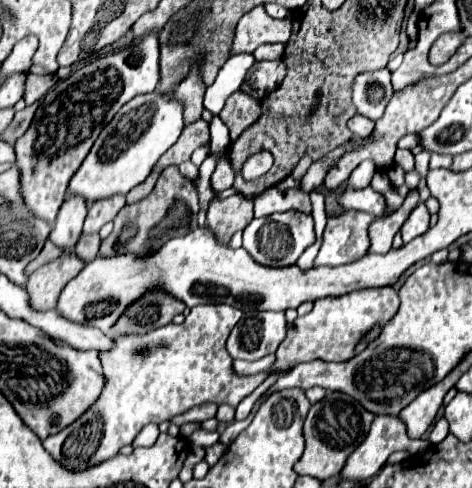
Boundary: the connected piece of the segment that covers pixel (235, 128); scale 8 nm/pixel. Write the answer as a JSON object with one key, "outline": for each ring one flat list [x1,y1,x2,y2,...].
{"outline":[[236,91,227,98,223,110,221,110,221,120,229,128,231,140,235,140,245,128,249,128,261,114,261,106,255,98,242,91]]}

